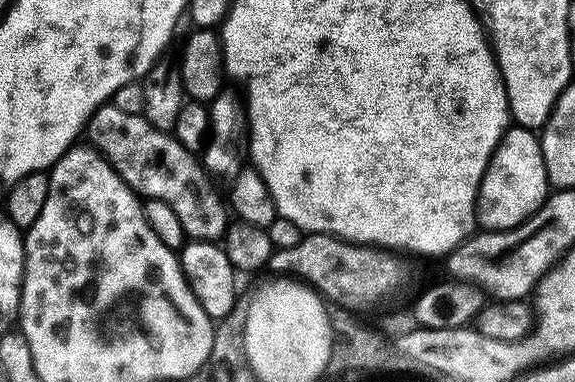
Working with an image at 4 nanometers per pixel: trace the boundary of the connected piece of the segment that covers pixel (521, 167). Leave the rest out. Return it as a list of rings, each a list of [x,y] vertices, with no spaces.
[[[507,128],[478,187],[477,223],[491,232],[506,232],[534,215],[546,203],[547,195],[548,181],[541,139],[529,128]]]

